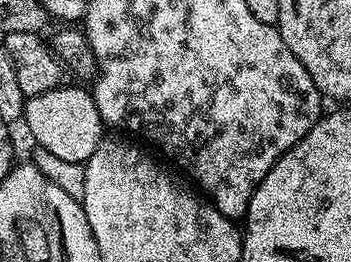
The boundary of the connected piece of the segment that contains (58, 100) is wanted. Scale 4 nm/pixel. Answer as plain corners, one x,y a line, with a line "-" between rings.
64,84
26,99
23,122
40,149
74,163
86,163
105,136
105,127
97,111
94,95
79,84

